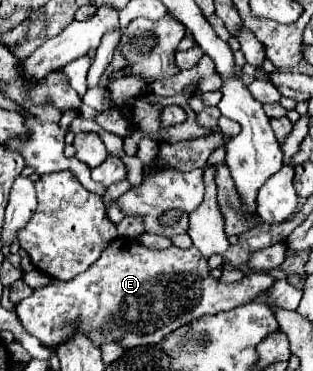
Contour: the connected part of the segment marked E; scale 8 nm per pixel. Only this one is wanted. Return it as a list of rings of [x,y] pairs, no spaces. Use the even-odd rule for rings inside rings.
[[[119,237],[111,241],[111,245],[101,253],[101,257],[85,271],[73,277],[71,281],[53,279],[51,285],[35,289],[27,299],[17,305],[17,317],[27,329],[27,333],[35,335],[45,345],[55,345],[55,341],[63,341],[67,333],[75,333],[75,329],[87,329],[95,345],[103,343],[121,343],[123,347],[139,347],[139,345],[155,345],[161,343],[175,329],[197,321],[207,315],[217,315],[229,309],[235,309],[259,295],[263,289],[269,289],[275,279],[269,273],[253,273],[245,275],[235,283],[221,283],[209,277],[207,259],[195,249],[163,249],[151,251],[143,247],[137,239]]]

